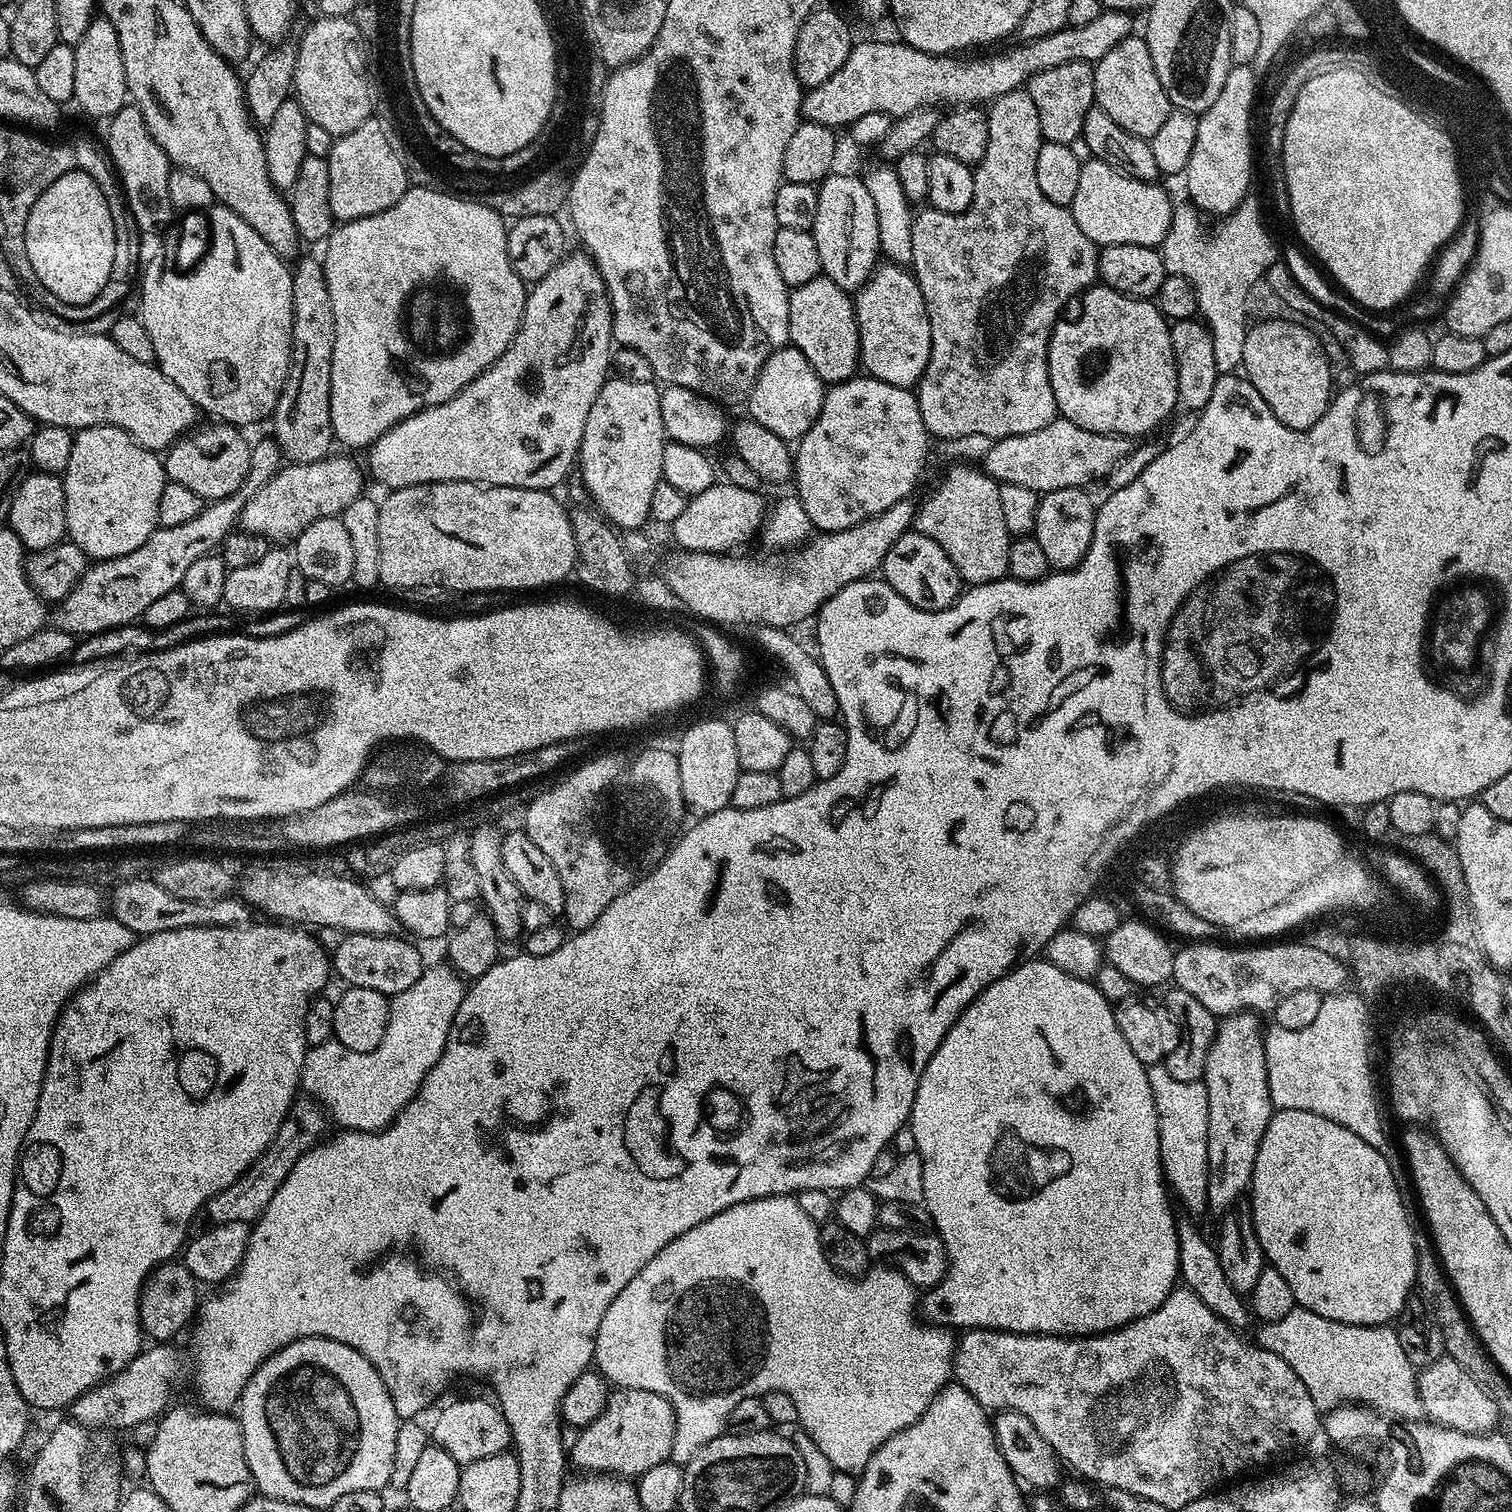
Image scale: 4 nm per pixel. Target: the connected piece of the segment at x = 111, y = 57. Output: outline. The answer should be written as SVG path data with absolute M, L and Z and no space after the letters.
M93 18L86 34L75 44L74 94L72 100L88 116L110 118L126 107L129 99L126 66L122 66L122 50L118 46L118 30L103 18Z

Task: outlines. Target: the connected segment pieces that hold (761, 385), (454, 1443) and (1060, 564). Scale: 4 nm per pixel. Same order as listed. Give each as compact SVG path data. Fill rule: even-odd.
M785 346L770 354L746 401L747 415L787 442L799 441L810 430L822 410L826 384L806 362L802 350Z
M456 1400L446 1405L430 1424L431 1439L461 1466L478 1462L478 1458L490 1458L490 1454L502 1454L513 1447L512 1431L499 1403L489 1400Z
M1063 488L1040 496L1032 535L1045 551L1049 567L1055 571L1071 571L1079 565L1093 540L1096 506L1086 493L1081 488Z

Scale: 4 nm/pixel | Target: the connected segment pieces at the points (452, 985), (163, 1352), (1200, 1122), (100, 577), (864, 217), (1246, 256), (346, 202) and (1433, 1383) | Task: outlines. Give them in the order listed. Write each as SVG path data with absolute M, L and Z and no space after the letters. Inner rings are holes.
M447 963L425 967L422 978L410 990L391 997L386 1034L382 1034L382 1042L374 1050L346 1050L335 1038L311 1045L302 1062L300 1088L308 1091L305 1093L335 1123L337 1120L341 1129L382 1131L416 1097L426 1074L442 1058L454 1014L462 1006L465 991L460 973Z
M156 1342L145 1347L138 1355L131 1360L118 1374L114 1374L108 1380L103 1380L98 1386L86 1390L70 1406L71 1419L75 1423L81 1424L83 1428L93 1430L104 1430L100 1428L136 1428L139 1424L144 1424L147 1420L155 1421L173 1403L172 1395L176 1392L176 1387L184 1380L184 1368L186 1372L186 1360L180 1357L180 1352L168 1342Z
M1163 1064L1148 1068L1150 1090L1154 1094L1154 1106L1158 1114L1160 1135L1160 1161L1164 1167L1164 1179L1170 1185L1173 1197L1180 1199L1185 1213L1204 1212L1208 1206L1208 1119L1210 1106L1206 1086L1202 1082L1178 1082L1170 1078Z
M275 439L255 441L250 454L250 470L244 484L234 494L221 500L213 500L201 507L200 515L190 518L190 522L178 526L157 527L156 531L134 550L125 556L113 560L96 562L77 582L74 590L51 609L50 624L73 634L91 634L105 632L111 628L120 628L123 624L139 621L144 615L146 606L179 589L186 570L194 563L194 558L209 555L219 549L220 543L228 533L237 527L246 502L259 488L266 486L270 478L282 467L282 453Z
M828 175L818 185L818 214L814 217L811 234L818 245L821 273L830 277L843 292L852 294L871 278L882 256L878 242L878 214L859 175L836 175Z
M1253 198L1244 199L1234 211L1219 221L1221 224L1213 226L1212 232L1208 232L1203 219L1205 220L1205 217L1201 210L1193 203L1177 203L1172 210L1170 230L1166 230L1166 238L1158 245L1158 251L1167 275L1186 278L1190 286L1194 286L1194 294L1200 307L1199 315L1203 323L1207 324L1208 333L1214 342L1214 366L1217 373L1232 374L1244 363L1242 350L1246 350L1246 334L1250 327L1249 314L1246 310L1248 295L1254 285L1267 277L1271 264L1277 263L1278 246L1276 250L1276 244L1272 241L1263 218L1260 217L1260 204Z
M376 118L362 122L362 126L350 130L350 134L335 137L326 159L330 170L330 210L333 221L347 222L358 218L370 218L394 206L394 202L398 202L398 198L402 198L402 194L410 187L402 161L394 147L390 146L389 139L386 138L385 131Z
M1443 1355L1433 1364L1419 1369L1416 1385L1418 1394L1422 1398L1425 1417L1429 1421L1443 1424L1445 1428L1453 1428L1459 1432L1484 1434L1495 1429L1492 1427L1502 1420L1494 1398L1448 1355Z

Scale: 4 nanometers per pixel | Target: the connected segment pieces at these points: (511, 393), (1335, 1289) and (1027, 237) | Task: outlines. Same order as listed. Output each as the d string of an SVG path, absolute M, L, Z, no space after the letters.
M583 250L565 255L558 261L554 270L546 274L546 278L535 281L527 289L524 297L524 317L520 323L520 329L516 337L510 342L510 346L502 353L494 363L489 364L486 371L474 378L454 398L450 398L441 404L435 404L429 408L423 408L421 412L415 412L407 416L402 422L398 422L386 434L382 434L367 449L367 471L380 484L385 484L385 489L405 488L406 486L418 486L419 484L437 484L438 482L458 482L459 480L472 480L476 484L491 486L506 486L507 488L542 488L556 490L556 487L568 476L568 471L574 468L580 455L580 443L582 434L586 430L586 418L590 418L590 406L594 406L594 398L598 398L598 390L602 390L604 381L609 379L608 363L612 360L612 303L608 297L608 291L604 285L602 274L596 268L592 257Z
M1281 1108L1273 1111L1266 1126L1266 1134L1262 1134L1262 1142L1258 1146L1258 1158L1254 1162L1250 1185L1252 1225L1258 1234L1258 1242L1262 1242L1265 1261L1276 1268L1282 1278L1286 1278L1299 1307L1314 1314L1322 1314L1322 1318L1330 1318L1334 1322L1362 1326L1384 1326L1401 1315L1399 1312L1403 1310L1408 1295L1412 1296L1414 1292L1416 1252L1414 1226L1408 1221L1408 1212L1404 1209L1404 1200L1400 1197L1400 1188L1396 1184L1398 1178L1391 1173L1381 1149L1370 1146L1370 1142L1362 1142L1362 1138L1358 1138L1354 1130L1346 1130L1346 1126L1338 1126L1338 1122L1330 1122L1330 1118L1322 1118L1322 1114L1310 1114L1306 1110Z
M1027 90L1007 92L991 101L987 109L988 125L990 126L990 142L986 142L986 154L982 162L975 165L972 177L974 178L974 198L970 206L964 212L958 214L946 214L942 210L931 206L917 211L912 218L912 233L910 239L913 242L912 263L910 271L916 277L918 286L922 290L922 298L926 302L926 314L930 318L930 362L922 374L920 383L916 385L918 410L922 414L922 422L929 437L943 442L950 439L962 438L963 435L984 434L993 442L1002 438L1010 438L1018 434L1034 434L1034 430L1042 430L1042 426L1050 426L1052 420L1057 419L1058 413L1054 402L1054 390L1050 386L1050 374L1048 373L1048 343L1052 337L1052 331L1056 321L1061 319L1064 307L1075 301L1077 297L1088 291L1097 283L1100 270L1100 258L1097 245L1092 243L1078 222L1074 222L1074 214L1071 207L1055 204L1042 194L1038 187L1038 150L1046 143L1042 134L1042 126L1038 122L1038 106L1034 106L1034 98L1030 98Z

